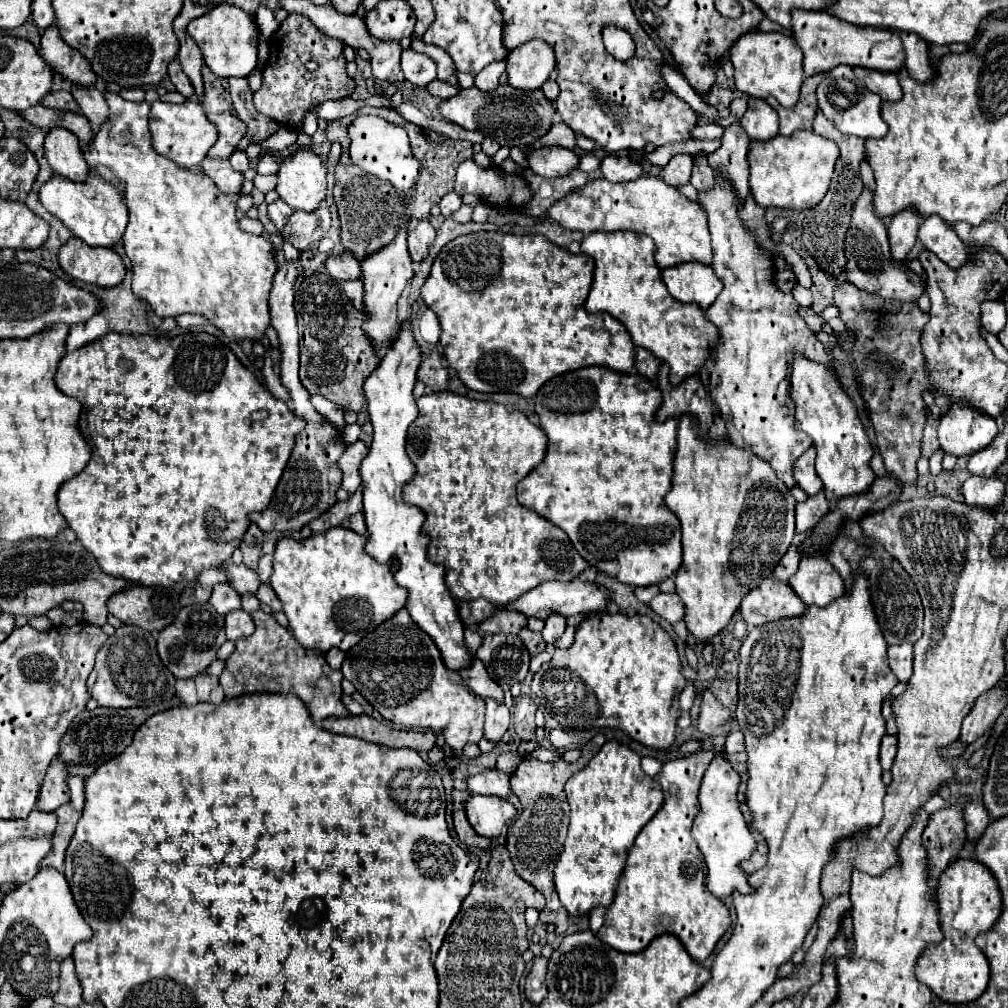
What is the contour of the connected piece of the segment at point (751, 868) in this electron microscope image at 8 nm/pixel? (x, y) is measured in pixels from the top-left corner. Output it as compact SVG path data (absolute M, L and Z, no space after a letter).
M760 841L758 847L756 847L756 851L752 853L752 857L748 861L744 861L740 867L742 867L744 873L750 875L750 873L762 869L766 865L766 861L768 861L768 845L764 841Z

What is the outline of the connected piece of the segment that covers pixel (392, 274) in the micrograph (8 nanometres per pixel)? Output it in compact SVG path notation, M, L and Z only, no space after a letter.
M404 223L400 227L400 231L392 243L388 243L386 247L368 255L362 261L362 281L364 281L364 291L366 291L364 303L366 303L366 315L370 317L370 321L366 323L366 333L370 335L376 349L386 345L386 339L390 339L390 335L396 335L396 329L400 327L398 319L396 319L396 301L400 299L406 283L414 275L412 259L408 255L408 247L406 247L408 225L410 223Z

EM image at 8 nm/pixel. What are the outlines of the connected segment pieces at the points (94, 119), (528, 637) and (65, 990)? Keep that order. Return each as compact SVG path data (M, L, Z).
M72 87L70 93L78 101L82 113L88 117L94 131L98 131L98 127L102 127L102 123L108 119L108 103L104 95L96 87Z
M524 629L524 631L518 633L518 635L520 635L520 639L526 643L526 649L528 649L530 655L538 655L540 651L546 649L546 643L544 643L544 639L542 639L540 633L534 633L534 631L530 631L530 629Z
M66 957L60 963L60 987L52 999L54 999L54 1003L66 1005L66 1007L78 1007L78 1003L82 1003L82 989L78 983L78 977L74 973L72 957Z

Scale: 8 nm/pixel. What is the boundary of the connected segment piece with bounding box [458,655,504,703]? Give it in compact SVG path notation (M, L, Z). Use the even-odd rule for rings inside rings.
M474 655L474 659L472 659L472 665L470 665L470 669L462 669L462 671L458 671L460 673L460 677L464 679L464 683L476 693L476 695L480 695L482 699L496 699L498 703L502 703L504 701L504 691L502 691L502 687L498 687L492 679L490 679L490 675L486 675L486 669L482 667L482 661Z

